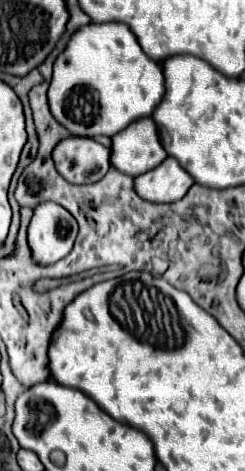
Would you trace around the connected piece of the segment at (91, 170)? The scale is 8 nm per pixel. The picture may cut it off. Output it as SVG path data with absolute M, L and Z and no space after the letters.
M64 138L52 158L58 174L70 184L98 182L110 168L110 150L92 138Z

